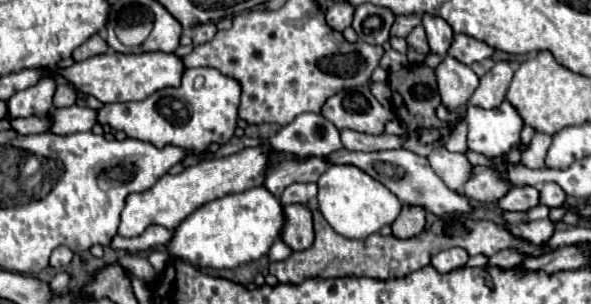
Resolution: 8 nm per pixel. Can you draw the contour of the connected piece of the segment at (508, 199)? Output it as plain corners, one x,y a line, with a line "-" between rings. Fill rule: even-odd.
513,187
499,205
505,211
529,211
539,205
539,191
535,187

